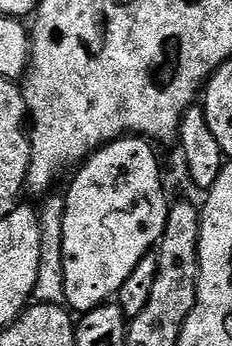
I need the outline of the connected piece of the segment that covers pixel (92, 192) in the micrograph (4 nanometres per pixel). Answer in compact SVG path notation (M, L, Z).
M139 135L121 137L118 141L103 145L75 170L75 173L77 172L76 178L73 179L72 186L69 187L68 191L66 190L63 194L65 199L65 222L62 230L62 265L65 268L66 305L73 314L83 315L89 313L91 309L96 309L99 305L111 302L119 294L122 283L126 283L126 279L130 279L134 267L138 267L138 263L142 263L142 259L146 254L153 252L160 244L160 237L166 227L170 201L169 198L164 198L164 181L160 178L160 161L156 158L156 153L151 147L153 148L145 138Z

